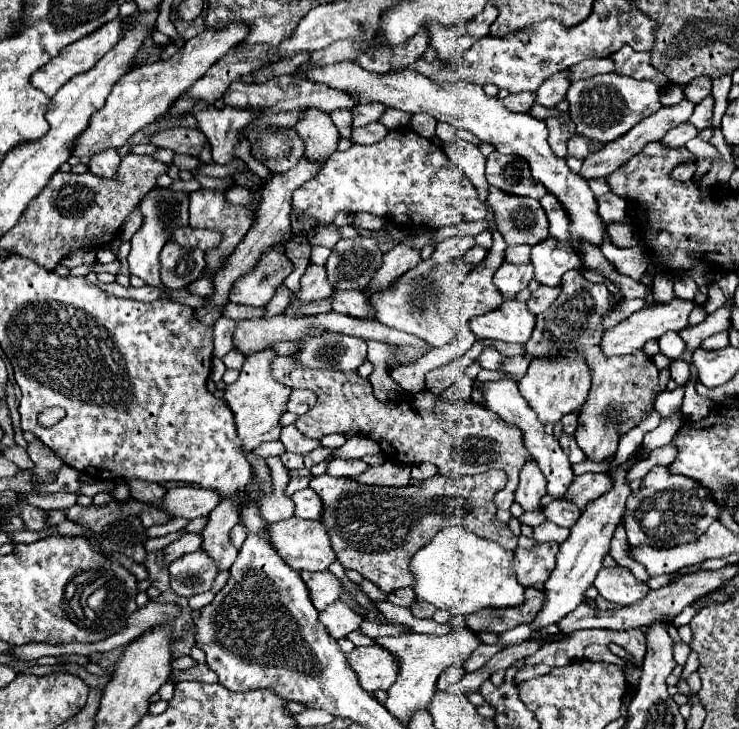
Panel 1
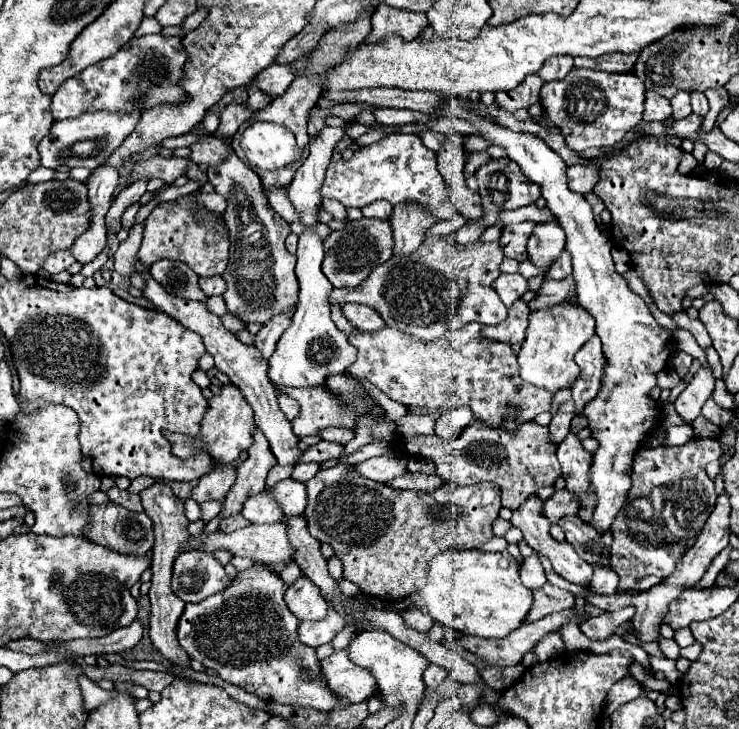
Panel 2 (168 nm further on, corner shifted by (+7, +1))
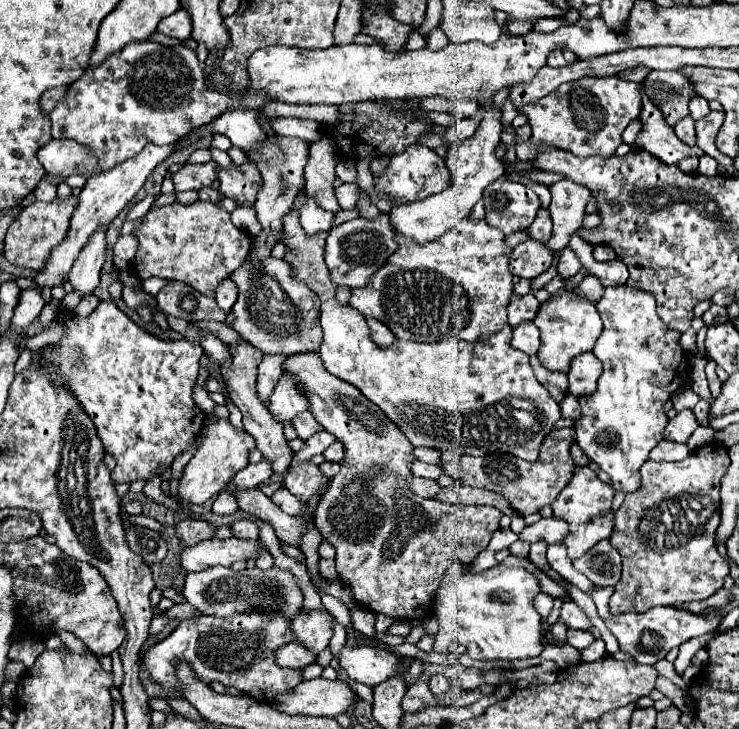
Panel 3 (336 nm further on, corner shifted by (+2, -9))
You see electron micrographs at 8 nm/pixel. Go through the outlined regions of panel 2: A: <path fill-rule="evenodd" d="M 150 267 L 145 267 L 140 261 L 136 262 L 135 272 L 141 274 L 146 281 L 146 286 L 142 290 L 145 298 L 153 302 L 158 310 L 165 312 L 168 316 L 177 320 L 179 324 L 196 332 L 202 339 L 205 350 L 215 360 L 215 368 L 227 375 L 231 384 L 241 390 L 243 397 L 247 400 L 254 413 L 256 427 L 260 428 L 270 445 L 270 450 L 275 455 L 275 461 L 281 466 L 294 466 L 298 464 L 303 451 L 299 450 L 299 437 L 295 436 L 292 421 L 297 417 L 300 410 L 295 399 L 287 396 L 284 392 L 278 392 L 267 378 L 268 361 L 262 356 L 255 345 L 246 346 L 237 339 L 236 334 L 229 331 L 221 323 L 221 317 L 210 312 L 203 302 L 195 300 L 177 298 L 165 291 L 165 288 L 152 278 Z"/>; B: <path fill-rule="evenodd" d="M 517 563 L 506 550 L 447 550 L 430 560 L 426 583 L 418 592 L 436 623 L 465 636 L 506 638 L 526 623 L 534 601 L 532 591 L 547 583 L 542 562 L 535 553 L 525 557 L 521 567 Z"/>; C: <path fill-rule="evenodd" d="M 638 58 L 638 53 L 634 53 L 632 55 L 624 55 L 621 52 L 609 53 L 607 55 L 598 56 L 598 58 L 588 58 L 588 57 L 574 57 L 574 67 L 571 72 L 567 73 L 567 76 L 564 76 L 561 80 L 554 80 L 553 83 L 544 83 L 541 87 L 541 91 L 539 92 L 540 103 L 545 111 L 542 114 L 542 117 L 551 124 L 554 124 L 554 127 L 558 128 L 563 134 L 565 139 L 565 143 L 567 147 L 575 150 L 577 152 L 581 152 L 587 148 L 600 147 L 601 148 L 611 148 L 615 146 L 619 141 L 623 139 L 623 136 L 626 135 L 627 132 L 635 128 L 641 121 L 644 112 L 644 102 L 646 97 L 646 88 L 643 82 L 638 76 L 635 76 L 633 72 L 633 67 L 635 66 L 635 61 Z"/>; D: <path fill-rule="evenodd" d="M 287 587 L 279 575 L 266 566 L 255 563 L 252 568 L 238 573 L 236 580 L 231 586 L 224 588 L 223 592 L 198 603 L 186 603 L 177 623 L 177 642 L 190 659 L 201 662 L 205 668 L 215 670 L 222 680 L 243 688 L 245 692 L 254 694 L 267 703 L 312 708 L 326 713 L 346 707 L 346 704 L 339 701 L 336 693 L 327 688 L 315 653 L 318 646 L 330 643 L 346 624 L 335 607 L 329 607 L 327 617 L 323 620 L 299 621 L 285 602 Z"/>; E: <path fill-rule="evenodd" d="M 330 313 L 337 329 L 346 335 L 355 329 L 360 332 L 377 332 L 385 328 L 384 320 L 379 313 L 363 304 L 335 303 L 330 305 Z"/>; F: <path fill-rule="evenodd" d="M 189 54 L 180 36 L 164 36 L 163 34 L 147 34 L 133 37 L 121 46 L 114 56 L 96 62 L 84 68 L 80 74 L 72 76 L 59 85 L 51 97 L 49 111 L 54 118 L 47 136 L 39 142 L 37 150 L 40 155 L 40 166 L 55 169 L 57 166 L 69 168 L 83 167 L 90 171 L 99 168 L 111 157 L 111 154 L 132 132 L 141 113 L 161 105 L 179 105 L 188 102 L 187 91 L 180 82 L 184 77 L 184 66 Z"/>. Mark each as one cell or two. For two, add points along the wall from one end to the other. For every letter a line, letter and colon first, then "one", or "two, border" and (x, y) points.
A: two, border (279, 392), (277, 394), (278, 406), (291, 421)
B: two, border (520, 567), (520, 581), (532, 590)
C: two, border (574, 67), (585, 67), (610, 72), (632, 71)
D: two, border (300, 621), (296, 628), (297, 638), (302, 643), (316, 648)
E: two, border (342, 305), (344, 317), (355, 328)
F: two, border (140, 113), (136, 110), (117, 114), (103, 109), (54, 121)

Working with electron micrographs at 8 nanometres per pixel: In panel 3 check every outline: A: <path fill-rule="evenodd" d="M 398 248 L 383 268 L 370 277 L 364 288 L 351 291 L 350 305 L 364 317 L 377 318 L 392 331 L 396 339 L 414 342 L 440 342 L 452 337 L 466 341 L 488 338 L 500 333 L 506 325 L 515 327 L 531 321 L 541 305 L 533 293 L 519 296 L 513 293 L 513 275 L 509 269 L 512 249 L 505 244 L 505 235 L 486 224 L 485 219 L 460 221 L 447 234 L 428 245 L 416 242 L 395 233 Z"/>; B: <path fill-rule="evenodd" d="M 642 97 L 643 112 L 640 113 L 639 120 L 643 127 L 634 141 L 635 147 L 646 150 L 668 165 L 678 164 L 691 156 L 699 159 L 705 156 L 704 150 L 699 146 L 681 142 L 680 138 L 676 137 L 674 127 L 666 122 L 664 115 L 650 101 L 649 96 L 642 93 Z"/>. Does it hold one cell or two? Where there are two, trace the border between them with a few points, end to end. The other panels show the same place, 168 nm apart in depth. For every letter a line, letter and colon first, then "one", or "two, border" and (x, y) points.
A: two, border (512, 292), (506, 307), (506, 317), (509, 324)
B: one

